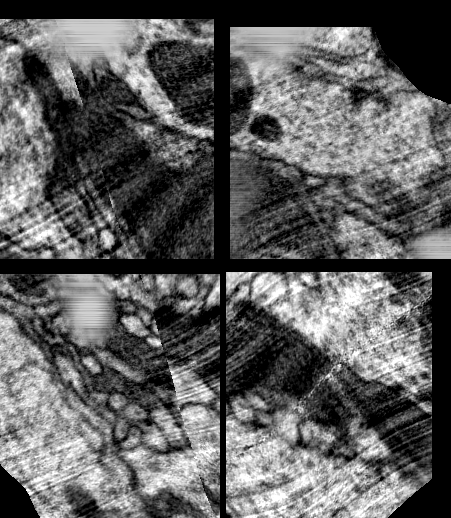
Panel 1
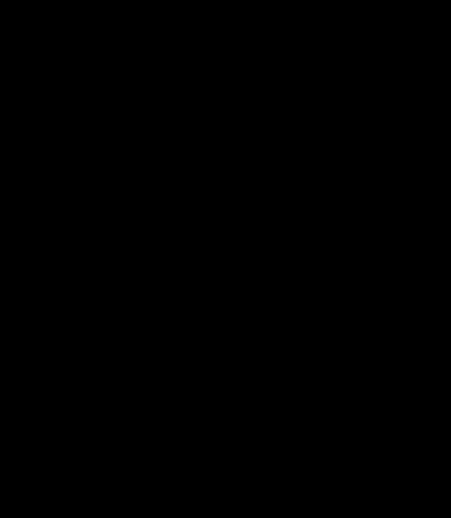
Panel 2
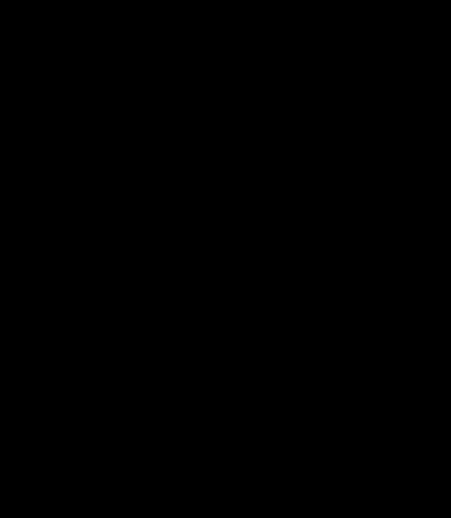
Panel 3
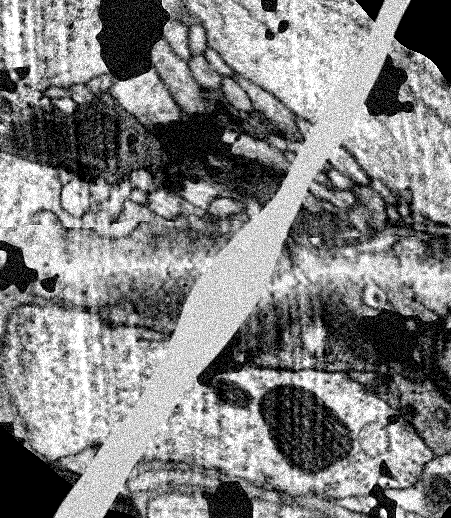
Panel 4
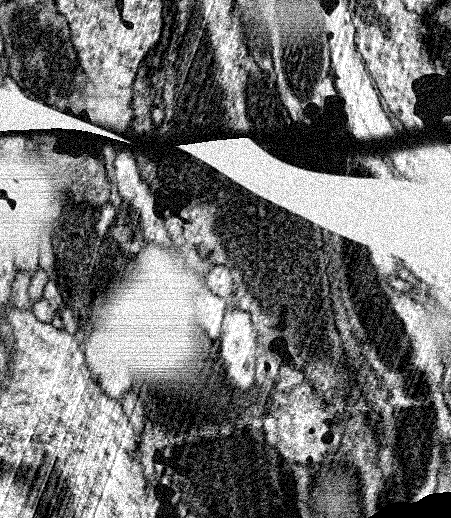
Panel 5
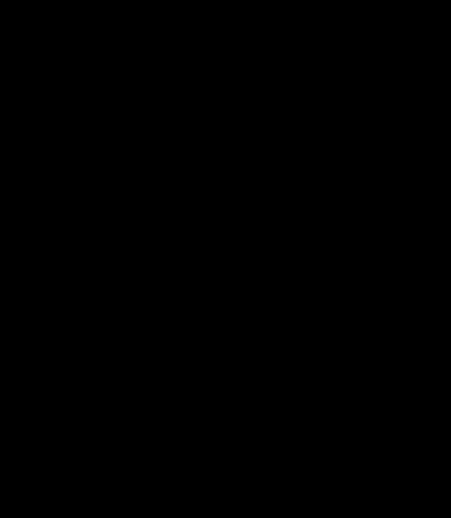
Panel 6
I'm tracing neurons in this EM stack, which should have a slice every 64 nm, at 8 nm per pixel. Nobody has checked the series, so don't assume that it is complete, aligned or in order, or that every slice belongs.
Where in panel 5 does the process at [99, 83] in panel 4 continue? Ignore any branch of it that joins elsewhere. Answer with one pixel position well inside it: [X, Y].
[133, 408]

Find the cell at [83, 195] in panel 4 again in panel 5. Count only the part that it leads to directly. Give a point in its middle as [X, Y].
[239, 346]

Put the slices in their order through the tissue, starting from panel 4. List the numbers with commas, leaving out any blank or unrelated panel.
4, 1, 5

